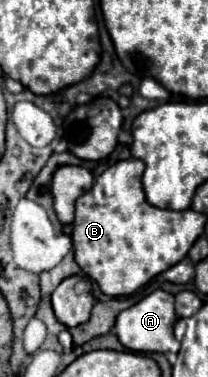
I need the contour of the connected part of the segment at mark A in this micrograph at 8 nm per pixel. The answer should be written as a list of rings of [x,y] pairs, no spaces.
[[[154,290],[152,294],[148,294],[146,298],[142,298],[134,306],[118,314],[114,332],[122,342],[122,346],[132,352],[174,352],[176,354],[180,348],[180,342],[174,338],[174,332],[172,332],[174,322],[176,322],[174,296],[164,290]]]

